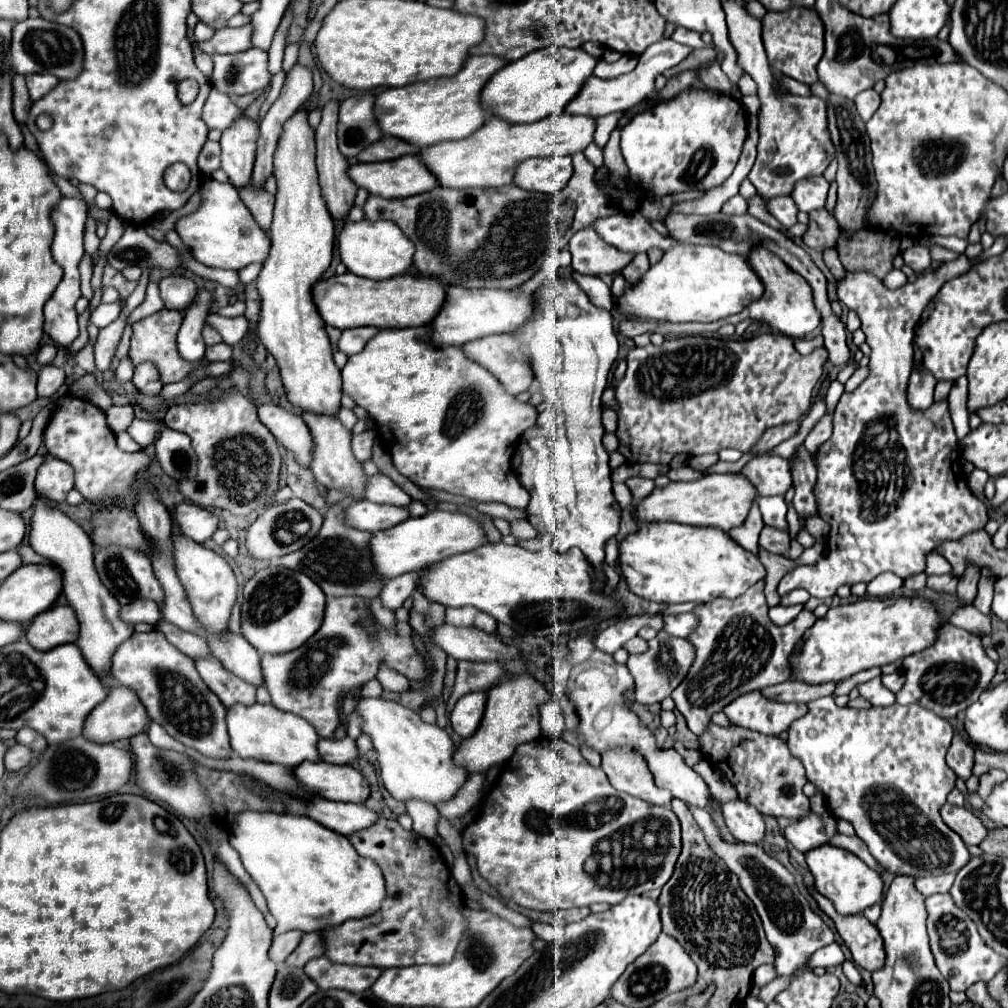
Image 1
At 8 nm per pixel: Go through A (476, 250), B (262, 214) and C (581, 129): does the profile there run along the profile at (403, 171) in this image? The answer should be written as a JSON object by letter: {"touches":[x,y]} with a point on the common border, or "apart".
{"A":{"touches":[404,197]},"B":"apart","C":{"touches":[427,169]}}

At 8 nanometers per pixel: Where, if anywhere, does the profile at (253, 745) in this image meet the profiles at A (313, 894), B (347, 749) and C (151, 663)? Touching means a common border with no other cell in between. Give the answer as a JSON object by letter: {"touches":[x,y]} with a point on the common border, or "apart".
{"A":"apart","B":{"touches":[317,749]},"C":{"touches":[227,731]}}

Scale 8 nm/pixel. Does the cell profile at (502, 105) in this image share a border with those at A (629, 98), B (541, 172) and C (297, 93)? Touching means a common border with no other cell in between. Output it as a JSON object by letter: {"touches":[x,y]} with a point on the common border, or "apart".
{"A":{"touches":[576,93]},"B":"apart","C":"apart"}

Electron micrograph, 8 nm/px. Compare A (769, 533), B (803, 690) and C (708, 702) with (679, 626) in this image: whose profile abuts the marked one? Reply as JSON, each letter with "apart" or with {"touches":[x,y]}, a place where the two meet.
{"A":"apart","B":"apart","C":{"touches":[697,624]}}

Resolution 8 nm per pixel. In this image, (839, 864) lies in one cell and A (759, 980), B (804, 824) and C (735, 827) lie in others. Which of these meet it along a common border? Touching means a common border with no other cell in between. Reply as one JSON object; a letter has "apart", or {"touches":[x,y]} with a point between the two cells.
{"A":"apart","B":{"touches":[816,847]},"C":"apart"}

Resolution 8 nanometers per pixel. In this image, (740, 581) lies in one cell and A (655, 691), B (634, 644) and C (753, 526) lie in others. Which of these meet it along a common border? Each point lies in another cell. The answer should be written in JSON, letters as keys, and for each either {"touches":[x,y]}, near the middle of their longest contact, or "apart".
{"A":"apart","B":"apart","C":{"touches":[741,545]}}

